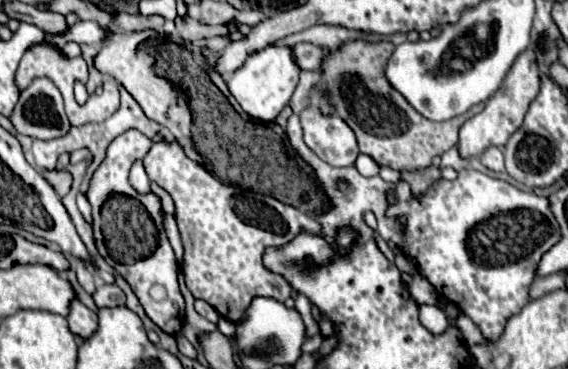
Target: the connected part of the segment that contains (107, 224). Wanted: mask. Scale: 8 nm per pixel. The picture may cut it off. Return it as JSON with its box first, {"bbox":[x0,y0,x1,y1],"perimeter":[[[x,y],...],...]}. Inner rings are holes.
{"bbox":[87,130,185,334],"perimeter":[[[137,130],[117,136],[109,144],[103,164],[93,174],[87,200],[93,208],[93,234],[101,256],[127,280],[147,316],[165,332],[175,334],[181,326],[185,302],[177,282],[177,260],[161,224],[161,202],[153,192],[143,196],[129,184],[131,164],[143,158],[151,144],[153,142]]]}

